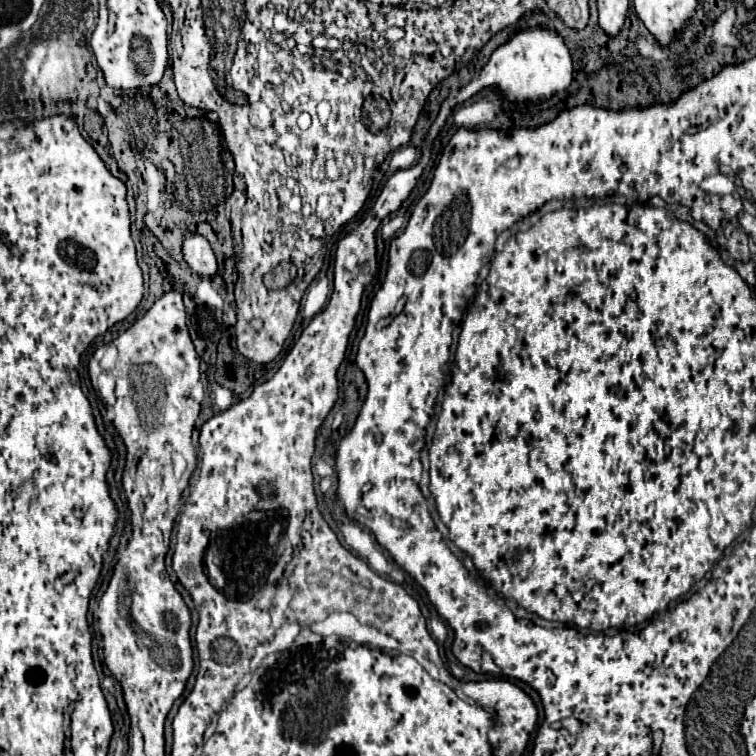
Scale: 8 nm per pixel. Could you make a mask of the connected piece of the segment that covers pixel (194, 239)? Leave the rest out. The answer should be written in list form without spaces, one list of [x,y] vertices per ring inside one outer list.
[[[186,234],[182,240],[182,256],[188,266],[200,276],[214,276],[216,274],[216,256],[208,240],[200,234]]]

